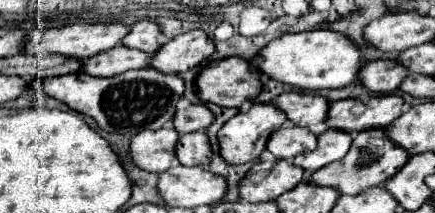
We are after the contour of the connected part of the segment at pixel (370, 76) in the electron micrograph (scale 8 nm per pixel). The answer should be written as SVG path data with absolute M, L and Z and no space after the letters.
M379 59L361 67L361 83L375 95L393 93L409 75L409 69L391 59Z

